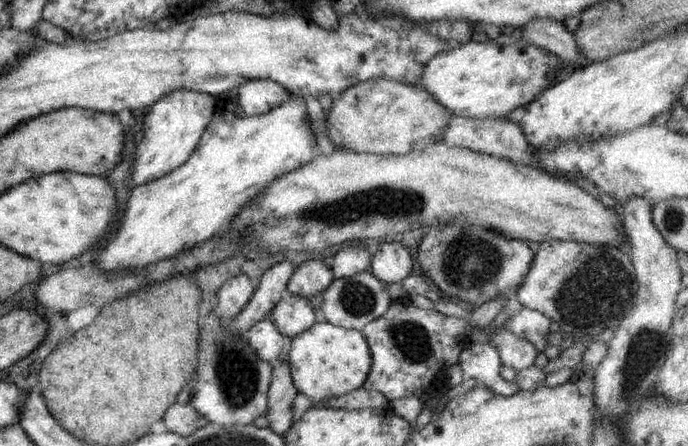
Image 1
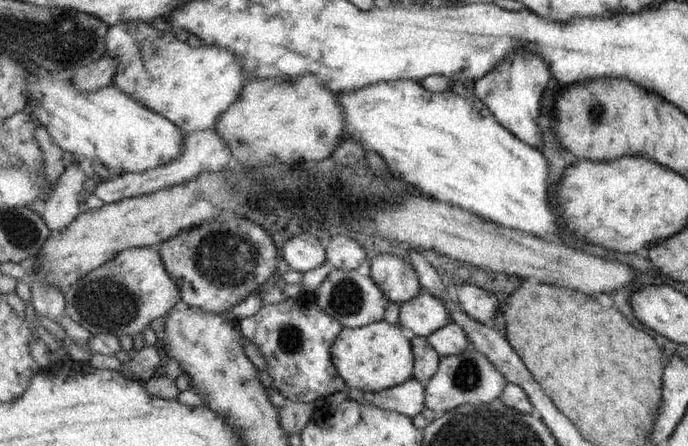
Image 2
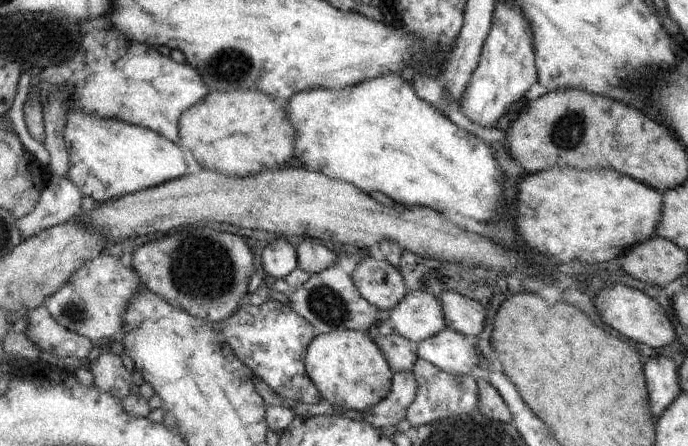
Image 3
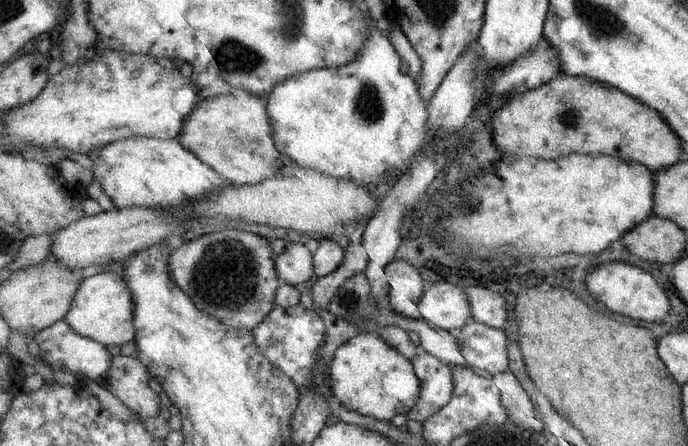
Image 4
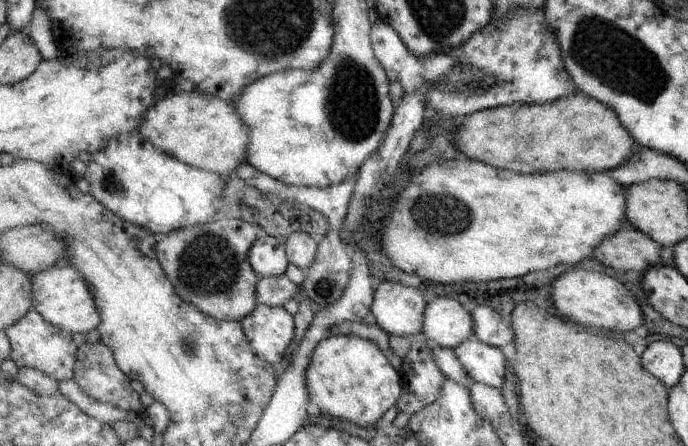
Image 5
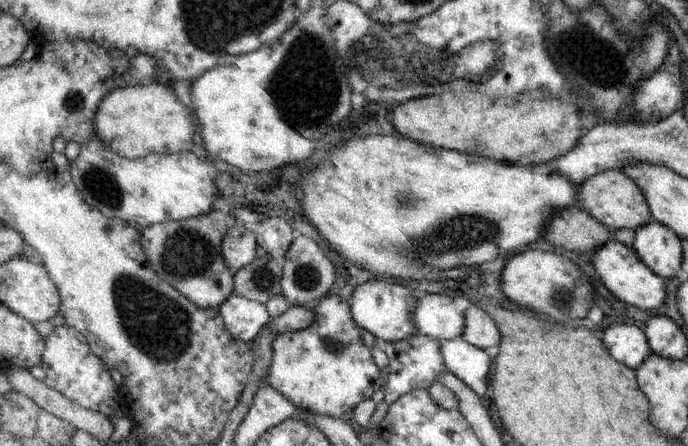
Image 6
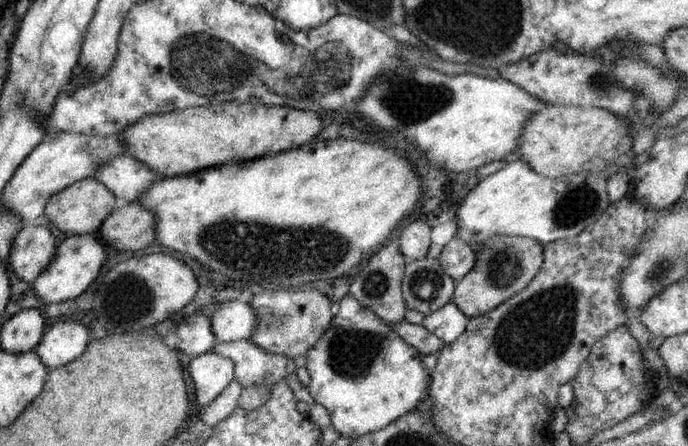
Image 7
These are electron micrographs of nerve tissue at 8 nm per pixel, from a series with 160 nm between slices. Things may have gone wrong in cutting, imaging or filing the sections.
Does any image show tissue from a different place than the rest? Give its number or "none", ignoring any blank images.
none

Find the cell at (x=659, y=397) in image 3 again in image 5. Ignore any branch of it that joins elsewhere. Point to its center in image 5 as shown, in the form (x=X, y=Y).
(x=662, y=358)

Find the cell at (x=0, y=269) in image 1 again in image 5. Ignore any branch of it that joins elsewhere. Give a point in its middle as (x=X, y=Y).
(x=628, y=249)

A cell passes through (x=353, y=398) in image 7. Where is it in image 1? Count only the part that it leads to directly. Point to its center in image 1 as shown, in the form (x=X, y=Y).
(x=328, y=360)

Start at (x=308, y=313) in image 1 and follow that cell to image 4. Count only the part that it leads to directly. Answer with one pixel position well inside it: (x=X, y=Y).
(x=446, y=306)

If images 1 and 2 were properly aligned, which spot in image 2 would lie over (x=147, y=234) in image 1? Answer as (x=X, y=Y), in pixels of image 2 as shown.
(x=555, y=224)

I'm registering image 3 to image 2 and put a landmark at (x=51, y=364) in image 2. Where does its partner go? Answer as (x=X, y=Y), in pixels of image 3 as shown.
(x=34, y=371)

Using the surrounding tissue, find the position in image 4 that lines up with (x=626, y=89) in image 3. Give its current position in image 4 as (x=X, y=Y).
(x=634, y=74)

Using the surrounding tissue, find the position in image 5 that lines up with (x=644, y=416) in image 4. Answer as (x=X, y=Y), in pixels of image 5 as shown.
(x=626, y=431)

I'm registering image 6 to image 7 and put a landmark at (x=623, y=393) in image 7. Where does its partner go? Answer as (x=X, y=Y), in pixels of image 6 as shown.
(x=65, y=380)

